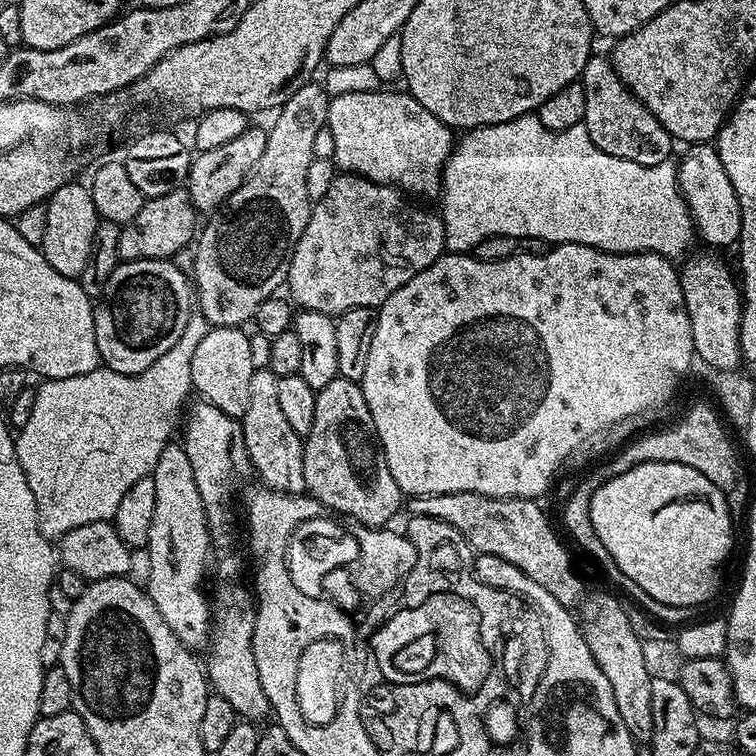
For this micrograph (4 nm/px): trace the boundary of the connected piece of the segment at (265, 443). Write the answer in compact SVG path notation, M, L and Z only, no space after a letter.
M257 368L256 373L250 378L250 402L246 406L246 414L242 417L246 454L252 463L252 472L260 475L259 483L265 489L286 496L304 496L304 442L290 427L290 422L278 403L279 381L280 377L268 368Z

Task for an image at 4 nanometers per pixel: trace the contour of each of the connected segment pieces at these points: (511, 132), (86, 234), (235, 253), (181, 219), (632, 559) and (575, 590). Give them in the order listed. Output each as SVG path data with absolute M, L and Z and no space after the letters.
M529 114L519 116L510 122L498 122L487 124L481 128L473 128L465 131L464 136L455 141L452 152L448 155L448 161L444 167L442 181L442 195L439 197L439 215L444 222L444 247L452 254L468 254L482 242L491 236L529 236L530 238L542 238L545 245L558 244L585 244L591 248L601 248L603 252L657 252L660 256L669 258L683 257L688 247L694 241L694 231L691 214L688 212L687 203L680 192L678 178L676 177L677 161L675 159L666 162L658 162L658 166L638 166L638 162L626 162L626 158L614 158L614 154L606 154L606 150L598 150L594 142L590 142L590 134L582 123L578 126L570 126L570 130L551 132L542 126L539 115Z
M65 182L48 197L46 210L46 234L39 247L42 249L46 262L58 270L58 274L78 278L82 270L86 270L86 258L90 258L90 246L94 242L94 230L100 225L101 219L96 213L92 189L87 183L71 184Z
M309 82L303 84L298 90L294 90L294 94L290 94L290 98L286 98L286 102L281 104L275 113L276 121L273 122L272 128L267 129L268 137L266 138L266 150L262 150L262 158L258 158L258 162L254 166L254 170L242 182L242 186L238 186L238 190L234 190L234 194L230 194L230 198L225 200L218 214L212 214L207 217L208 225L201 227L198 232L198 239L195 241L196 262L192 266L191 275L194 277L194 288L198 293L198 312L208 321L209 325L218 328L235 328L244 326L255 317L258 306L262 306L262 302L266 302L266 298L277 295L281 291L282 285L288 279L288 267L292 261L294 250L298 246L298 238L302 238L302 230L306 230L306 222L310 222L310 214L314 201L310 198L310 194L306 194L306 174L310 170L310 162L314 159L314 138L318 135L318 130L326 127L328 122L328 101L330 96L325 91L325 85L318 82Z
M181 186L175 188L170 194L162 194L161 196L149 196L144 201L142 210L138 210L138 214L129 224L123 225L120 229L120 237L118 238L118 254L121 261L125 260L166 260L175 257L175 252L180 252L184 247L193 243L194 237L198 232L198 213L192 199L188 197L187 187Z
M648 461L607 481L590 502L590 522L618 570L666 606L706 605L720 584L720 567L732 548L734 517L729 512L725 489L714 485L693 467L679 462Z
M455 492L413 496L407 501L406 508L409 508L408 512L413 516L429 516L449 523L458 530L473 553L495 554L505 562L518 566L522 574L527 574L532 581L554 594L554 598L558 598L562 606L575 609L585 595L586 587L580 581L579 574L572 569L572 560L568 557L563 542L556 537L547 514L538 505L536 500Z

